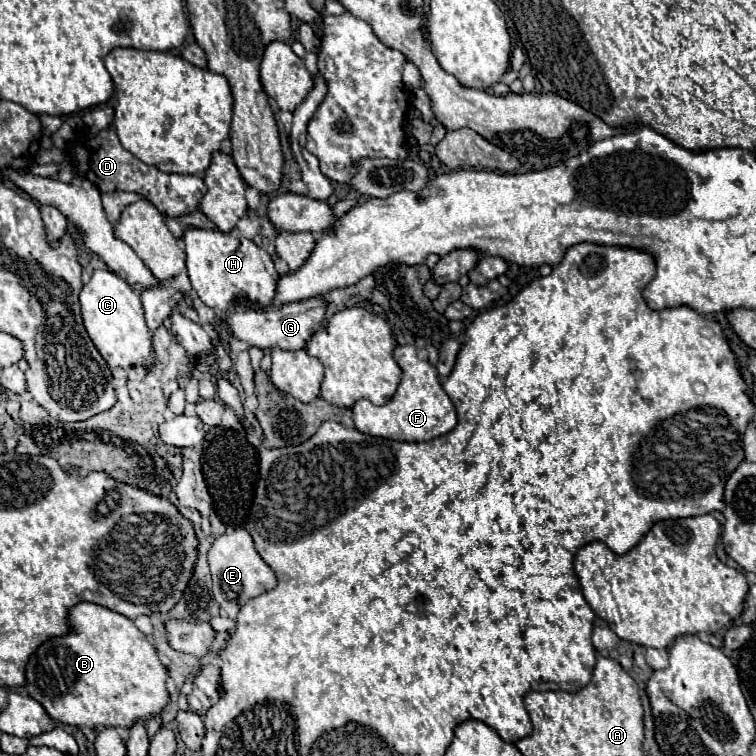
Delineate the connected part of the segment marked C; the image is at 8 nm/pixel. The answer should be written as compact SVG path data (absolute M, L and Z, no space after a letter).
M94 270L90 282L80 290L80 312L88 336L108 362L108 366L154 366L152 334L144 322L144 308L140 294L130 288L126 280L110 270Z

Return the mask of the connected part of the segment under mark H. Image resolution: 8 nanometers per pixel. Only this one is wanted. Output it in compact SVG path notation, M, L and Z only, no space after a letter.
M188 226L182 240L186 252L188 278L192 282L192 288L206 306L222 314L230 310L232 302L238 296L248 298L258 308L268 308L272 304L278 280L274 262L252 240L240 236L236 228L232 232L220 232L220 230L200 230Z

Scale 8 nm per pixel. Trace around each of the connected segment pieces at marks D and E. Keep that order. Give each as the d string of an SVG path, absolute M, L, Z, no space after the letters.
M114 124L106 126L94 136L82 136L72 146L72 160L78 168L78 174L88 178L102 194L112 190L124 190L124 192L138 192L146 196L160 212L166 212L170 216L182 216L186 212L194 212L200 204L200 200L206 194L206 184L200 176L194 174L166 174L158 170L156 166L148 166L136 156L132 156L128 150L122 148Z
M232 528L226 534L218 536L210 554L210 570L212 570L212 594L220 608L236 620L240 606L248 602L250 598L256 598L272 588L276 588L276 574L274 570L260 558L260 554L254 548L252 536L244 528Z

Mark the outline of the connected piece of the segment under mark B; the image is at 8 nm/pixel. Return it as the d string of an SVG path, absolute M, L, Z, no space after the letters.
M80 602L80 604L76 604L76 606L72 608L72 612L70 612L70 616L68 616L68 624L70 624L70 632L68 632L66 636L50 638L48 642L44 642L44 644L30 656L28 666L26 666L26 690L28 690L28 694L30 694L32 698L36 698L36 700L44 706L44 710L46 710L54 720L58 720L58 722L62 722L62 724L78 726L78 728L84 728L84 726L88 726L88 728L96 728L96 726L104 726L104 728L118 728L118 726L130 728L130 726L134 726L134 724L138 724L138 722L146 722L146 720L150 720L152 716L156 716L156 714L162 712L162 708L164 708L166 702L168 702L168 692L166 692L166 686L164 686L164 682L166 682L166 678L168 678L168 672L166 672L166 668L162 666L162 662L160 662L160 658L158 658L154 646L152 646L152 644L148 642L148 638L134 626L134 622L132 622L130 618L126 618L126 616L122 616L122 614L118 614L118 612L112 612L112 610L104 608L104 606L98 606L98 604Z

